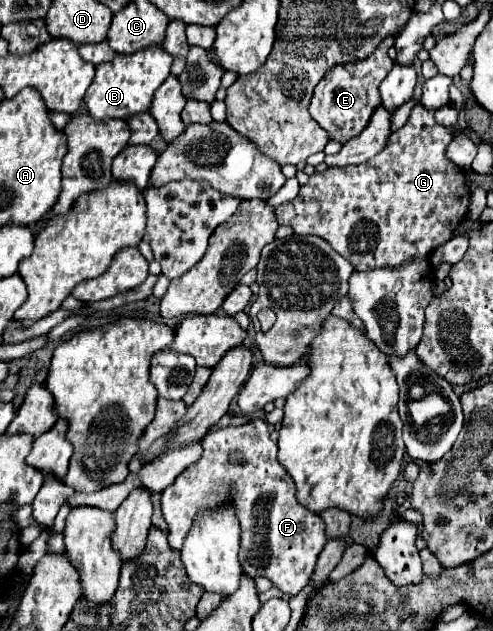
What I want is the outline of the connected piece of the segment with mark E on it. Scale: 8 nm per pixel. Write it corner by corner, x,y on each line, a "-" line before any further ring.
394,35
384,39
370,57
366,57
358,63
346,63
346,65
332,67
322,77
322,81
316,85
312,103
310,103
310,115
314,117
314,121
318,125
322,125
328,131
330,139
334,139
338,143
346,143
348,139
358,135
368,125
368,119
370,119
374,107
380,105
378,85
390,73
390,69
394,65
394,61
388,57
388,49
392,45
394,45

